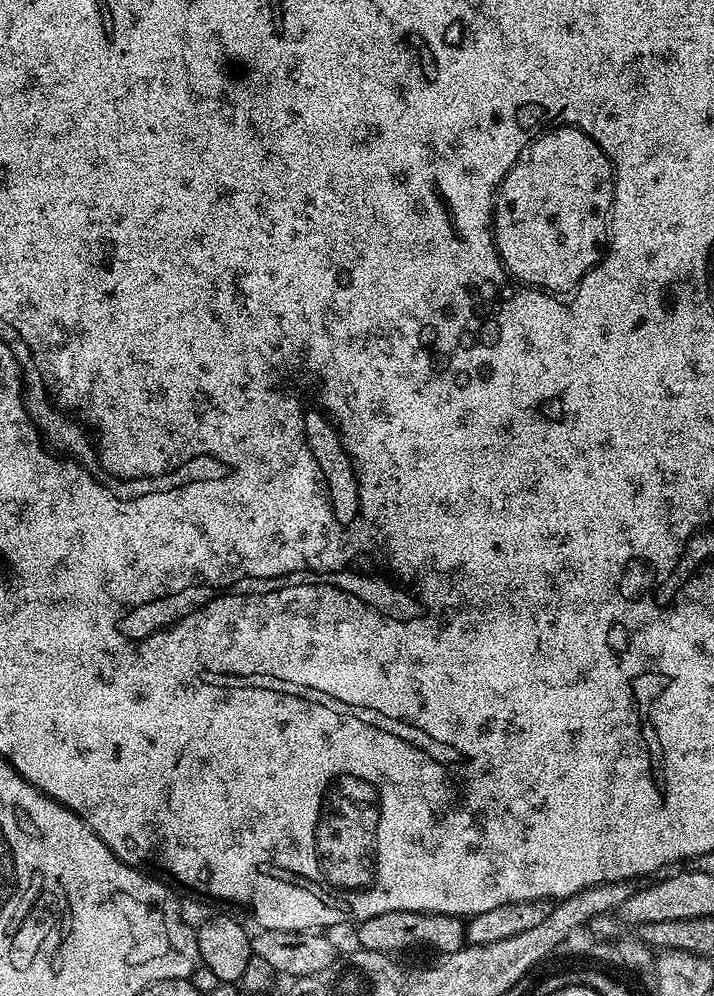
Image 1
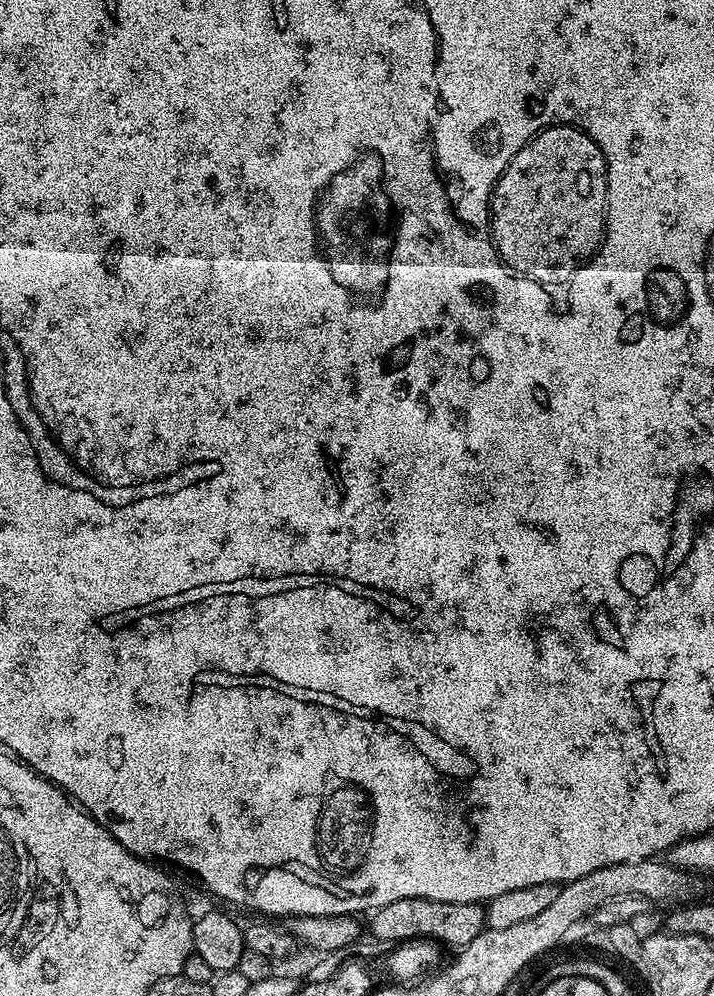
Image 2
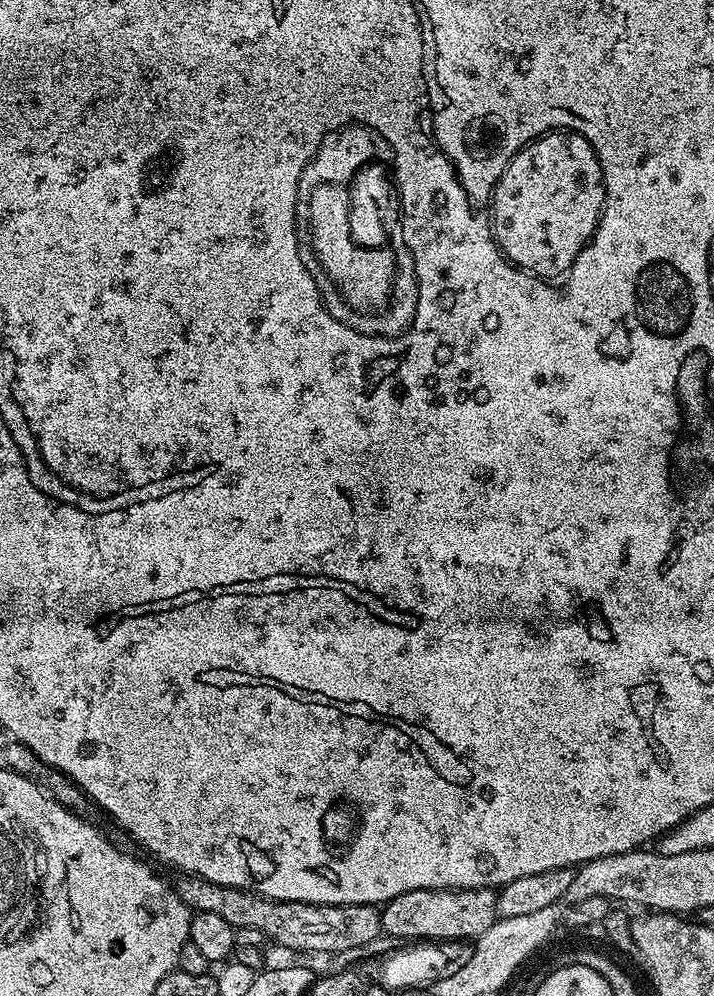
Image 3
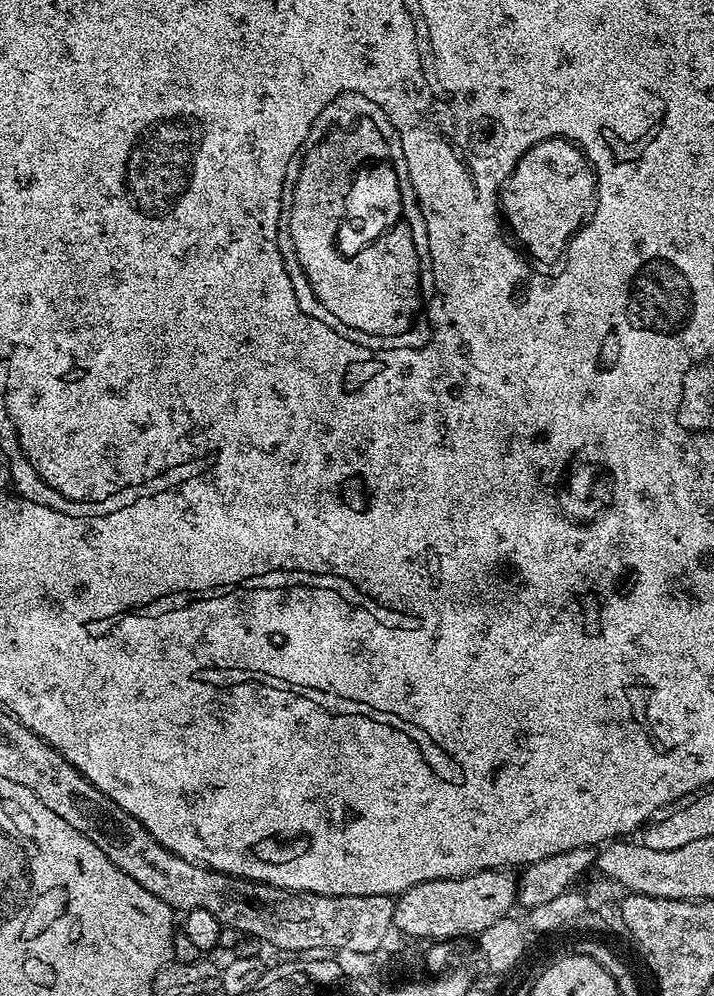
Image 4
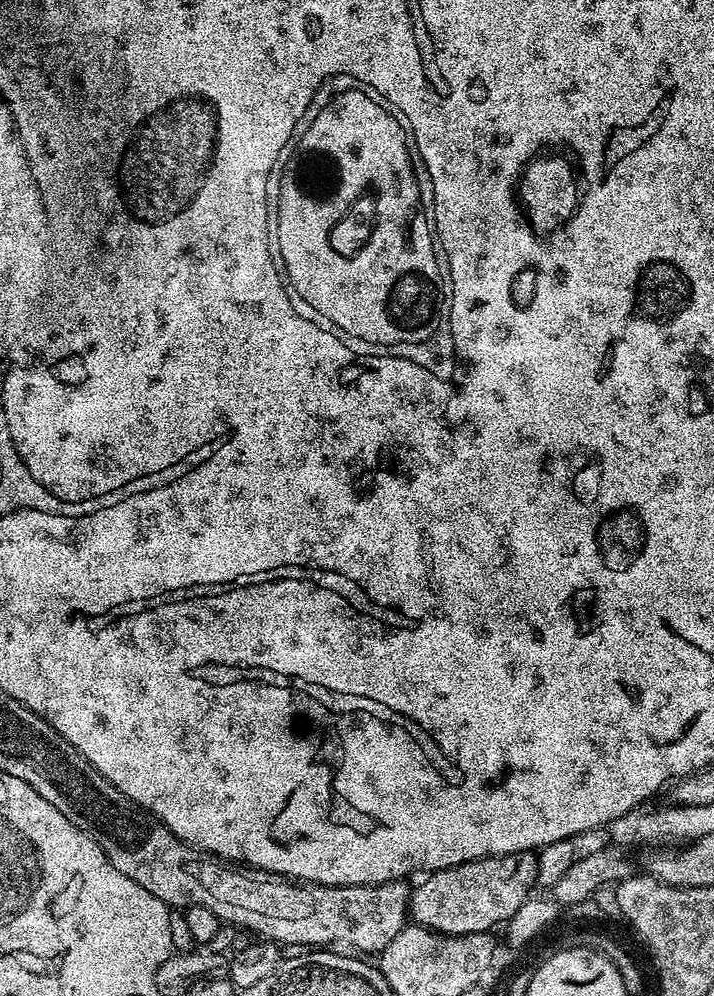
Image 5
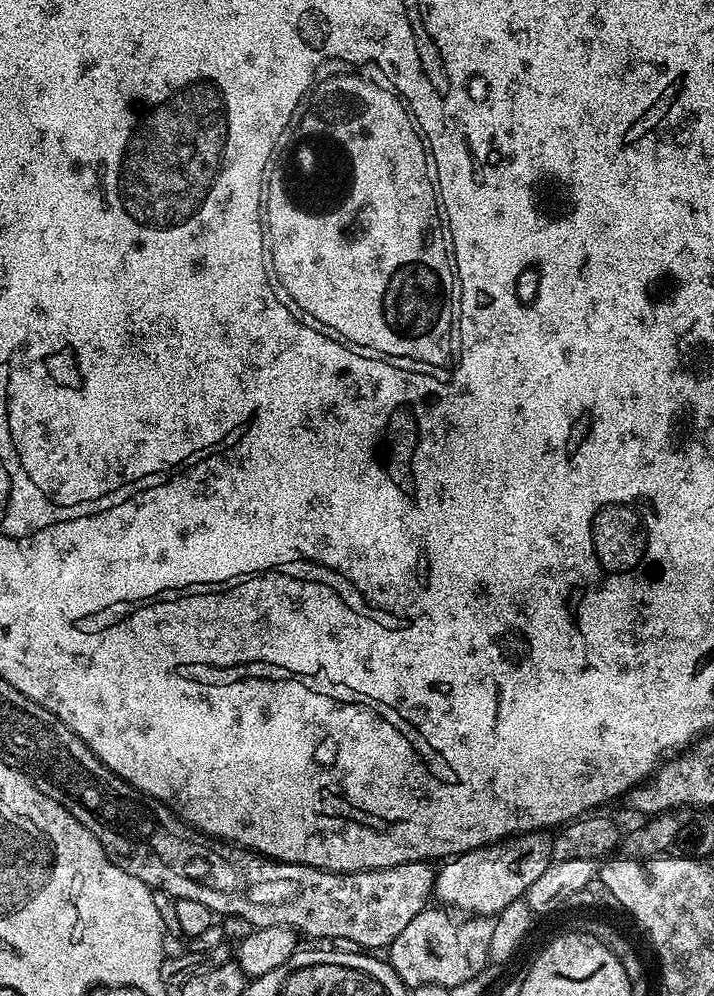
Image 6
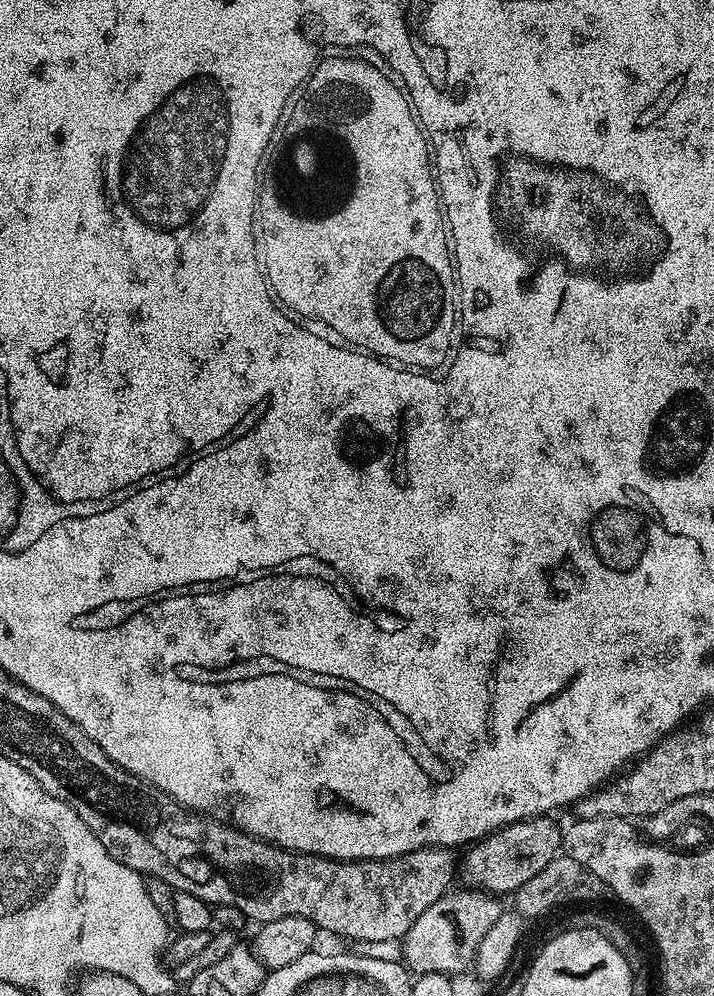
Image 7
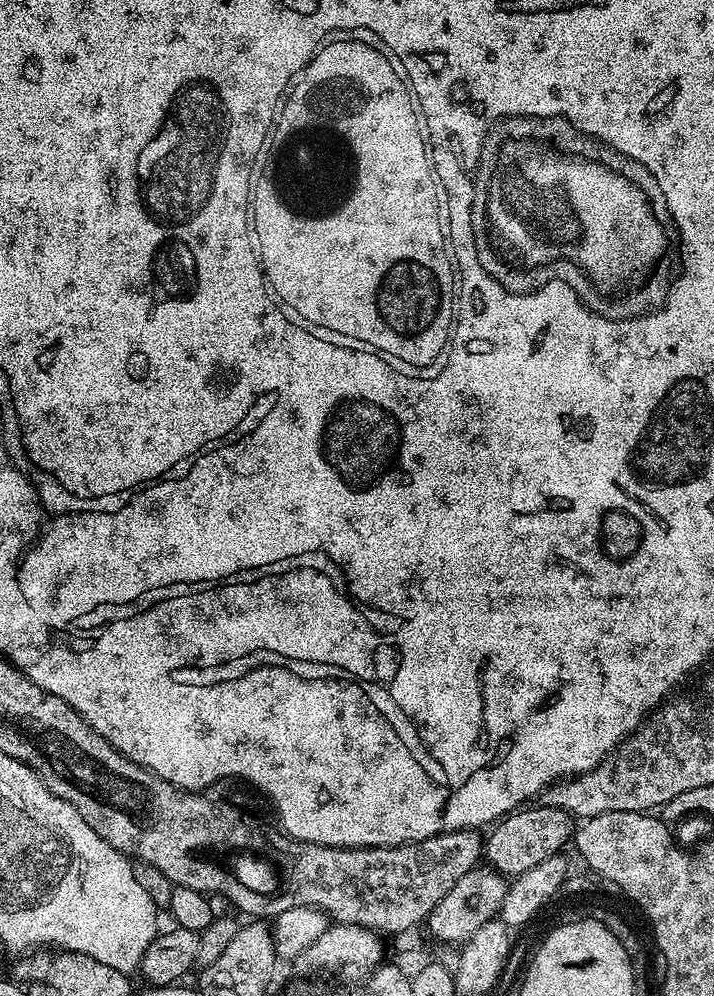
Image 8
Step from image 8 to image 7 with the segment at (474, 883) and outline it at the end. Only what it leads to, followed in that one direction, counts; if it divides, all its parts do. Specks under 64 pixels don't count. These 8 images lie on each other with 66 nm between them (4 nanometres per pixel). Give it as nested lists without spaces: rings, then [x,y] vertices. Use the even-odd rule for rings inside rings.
[[[449,890],[444,893],[414,926],[404,935],[403,963],[409,973],[437,972],[443,976],[459,976],[473,967],[476,951],[482,938],[489,933],[490,926],[506,911],[491,892],[479,890]]]

